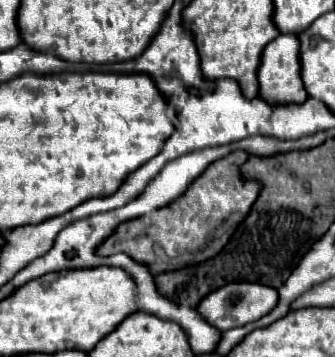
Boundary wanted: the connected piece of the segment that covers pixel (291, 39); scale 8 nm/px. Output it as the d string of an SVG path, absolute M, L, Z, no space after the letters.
M280 34L274 38L262 52L262 62L258 68L258 84L260 84L260 94L268 104L300 104L308 98L300 74L298 74L298 36L296 34Z

